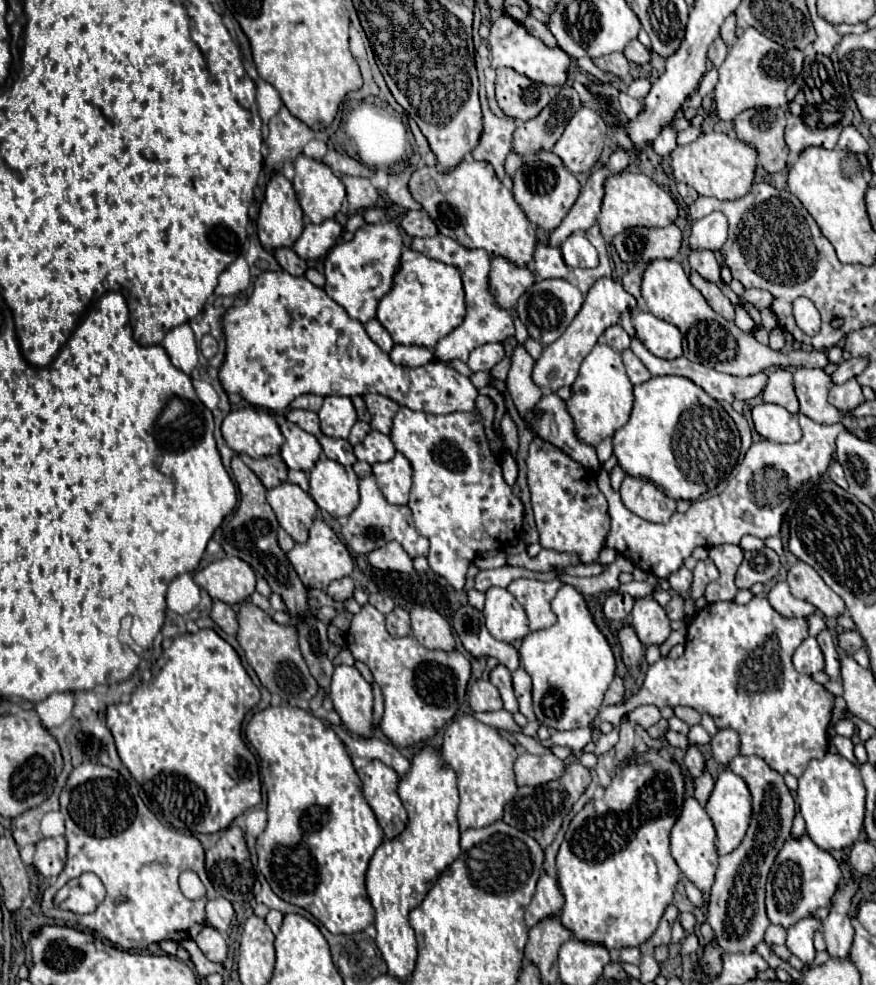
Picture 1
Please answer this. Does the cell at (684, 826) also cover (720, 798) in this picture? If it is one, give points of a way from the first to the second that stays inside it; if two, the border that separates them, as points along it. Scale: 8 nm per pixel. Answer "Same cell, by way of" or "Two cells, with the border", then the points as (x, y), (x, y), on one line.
Two cells, with the border (704, 806), (704, 808), (707, 810), (707, 813), (709, 814), (709, 817), (711, 817), (711, 821), (713, 822), (716, 831), (715, 847), (718, 856)

